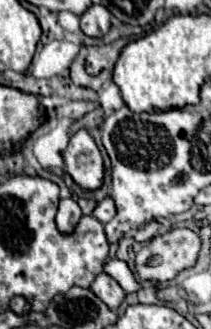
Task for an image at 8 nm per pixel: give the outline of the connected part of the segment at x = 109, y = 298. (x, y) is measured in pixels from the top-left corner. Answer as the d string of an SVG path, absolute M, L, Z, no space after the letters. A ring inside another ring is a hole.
M98 274L96 280L92 282L90 290L110 308L110 310L118 310L118 306L124 302L124 290L120 288L120 284L110 278L108 274Z

